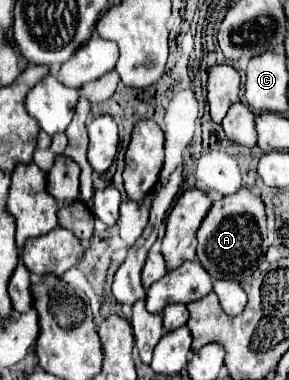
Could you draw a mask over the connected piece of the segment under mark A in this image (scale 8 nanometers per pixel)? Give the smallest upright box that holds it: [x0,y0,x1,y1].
[197,187,269,279]

